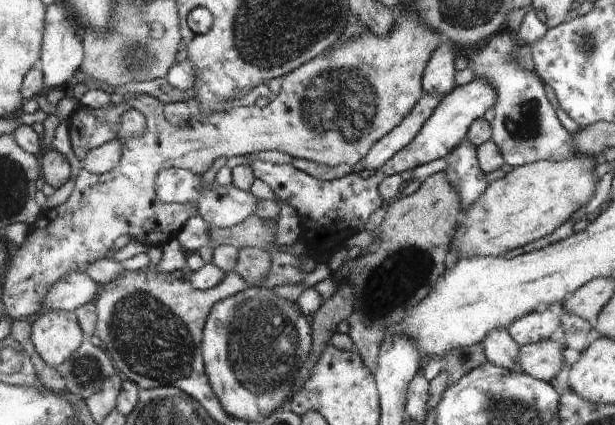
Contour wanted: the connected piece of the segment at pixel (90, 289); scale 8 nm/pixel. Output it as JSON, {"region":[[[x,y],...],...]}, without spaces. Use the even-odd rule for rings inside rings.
{"region":[[[73,271],[53,285],[45,299],[47,310],[67,310],[76,312],[83,305],[96,302],[101,295],[102,286],[87,273]]]}

